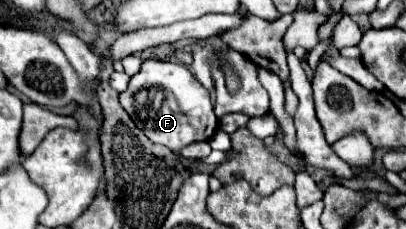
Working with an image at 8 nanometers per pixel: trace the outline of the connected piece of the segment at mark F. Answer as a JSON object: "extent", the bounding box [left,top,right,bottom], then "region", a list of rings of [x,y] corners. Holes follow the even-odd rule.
{"extent":[120,60,218,152],"region":[[[144,60],[138,74],[130,78],[128,90],[120,94],[122,108],[130,114],[136,126],[144,130],[144,134],[162,146],[168,146],[172,152],[180,152],[184,146],[200,140],[210,140],[212,134],[218,130],[218,120],[212,110],[210,92],[192,76],[192,72],[180,62],[168,60]],[[138,90],[148,92],[148,106],[138,108],[134,94]]]}

